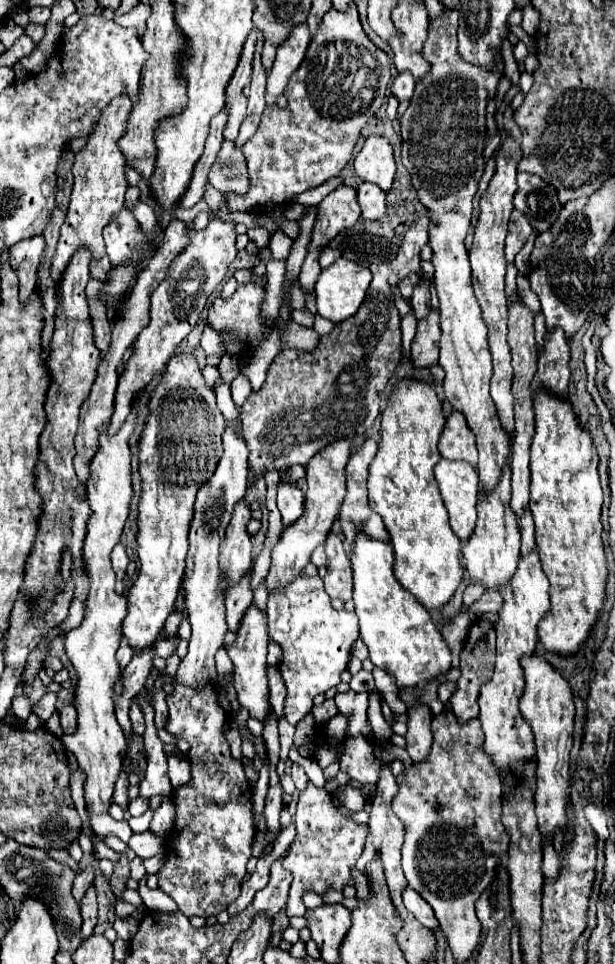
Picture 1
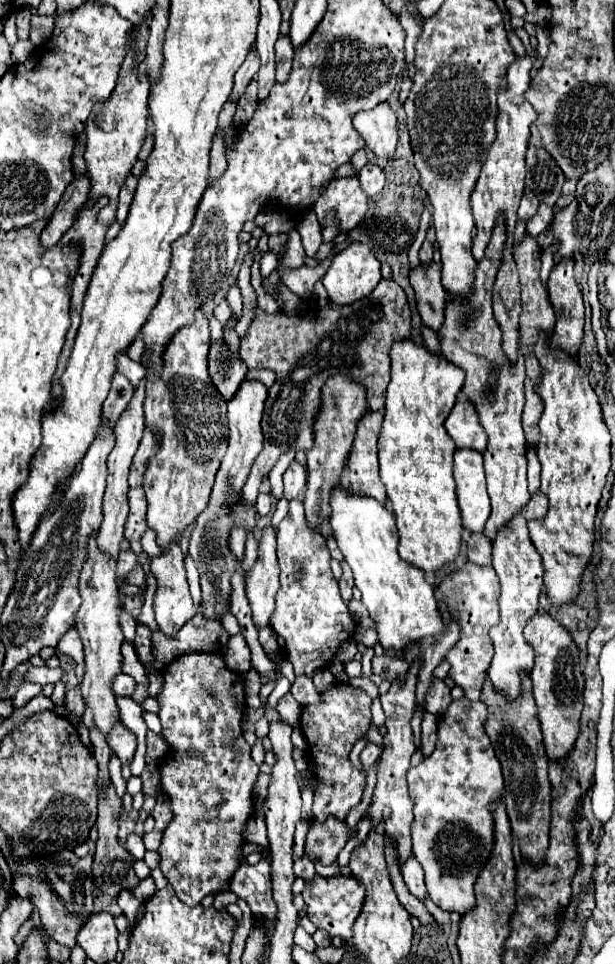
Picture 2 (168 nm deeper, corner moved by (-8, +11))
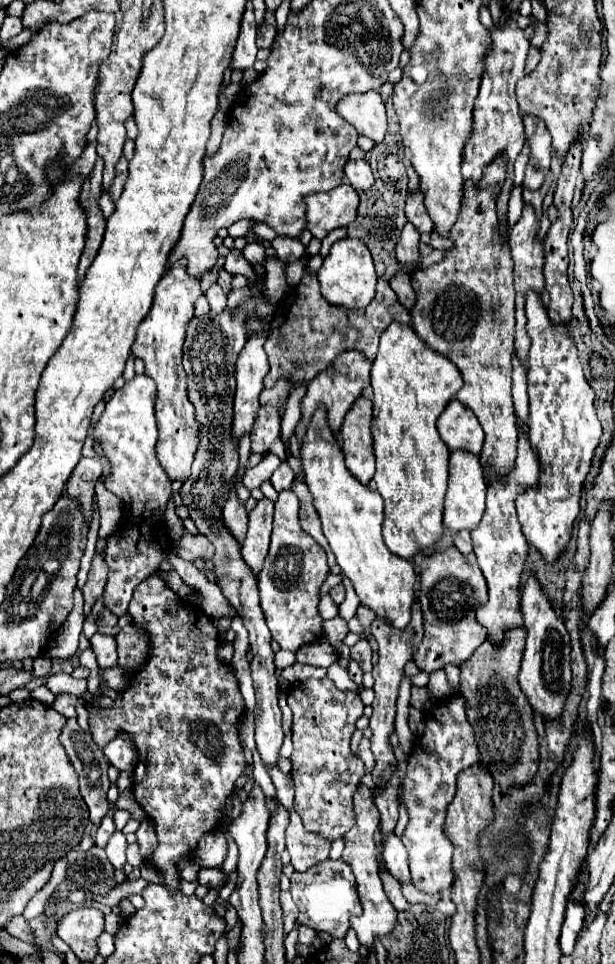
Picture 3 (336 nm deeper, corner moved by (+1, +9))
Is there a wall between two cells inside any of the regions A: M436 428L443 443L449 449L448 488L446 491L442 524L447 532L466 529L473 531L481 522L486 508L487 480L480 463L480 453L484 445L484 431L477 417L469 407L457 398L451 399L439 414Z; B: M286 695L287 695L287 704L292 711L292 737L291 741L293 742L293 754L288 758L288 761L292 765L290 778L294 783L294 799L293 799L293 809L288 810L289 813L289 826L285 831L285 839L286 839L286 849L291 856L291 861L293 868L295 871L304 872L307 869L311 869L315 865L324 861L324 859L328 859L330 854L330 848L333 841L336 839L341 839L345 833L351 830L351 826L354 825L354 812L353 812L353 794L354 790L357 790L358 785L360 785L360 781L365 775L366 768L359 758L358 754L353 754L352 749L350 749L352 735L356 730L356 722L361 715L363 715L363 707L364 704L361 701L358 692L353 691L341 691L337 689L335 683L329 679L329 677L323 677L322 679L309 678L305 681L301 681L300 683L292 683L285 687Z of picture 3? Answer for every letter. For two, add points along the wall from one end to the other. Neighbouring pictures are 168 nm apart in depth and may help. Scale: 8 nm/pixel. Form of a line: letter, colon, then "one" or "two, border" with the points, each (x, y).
A: two, border (449, 451), (463, 449), (479, 456)
B: two, border (292, 809), (300, 816), (302, 826), (305, 829), (324, 837), (330, 842)

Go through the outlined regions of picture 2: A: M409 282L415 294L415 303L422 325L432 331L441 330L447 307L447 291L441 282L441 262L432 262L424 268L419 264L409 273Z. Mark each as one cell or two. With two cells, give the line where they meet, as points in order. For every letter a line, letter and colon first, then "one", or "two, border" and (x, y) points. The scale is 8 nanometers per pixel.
A: one

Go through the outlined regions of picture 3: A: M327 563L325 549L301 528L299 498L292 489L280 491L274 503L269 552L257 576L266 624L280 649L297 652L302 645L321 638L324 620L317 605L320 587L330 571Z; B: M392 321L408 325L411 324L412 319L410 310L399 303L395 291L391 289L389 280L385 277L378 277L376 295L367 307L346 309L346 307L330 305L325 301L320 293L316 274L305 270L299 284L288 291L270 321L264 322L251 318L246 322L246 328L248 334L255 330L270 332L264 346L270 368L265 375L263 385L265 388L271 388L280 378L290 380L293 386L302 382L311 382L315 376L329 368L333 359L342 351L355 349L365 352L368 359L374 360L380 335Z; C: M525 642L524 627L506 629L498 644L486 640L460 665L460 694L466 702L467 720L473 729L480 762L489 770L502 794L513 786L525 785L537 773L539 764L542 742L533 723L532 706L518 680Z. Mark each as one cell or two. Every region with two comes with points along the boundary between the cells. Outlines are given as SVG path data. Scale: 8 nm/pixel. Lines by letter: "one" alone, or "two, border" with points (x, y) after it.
A: one
B: one
C: one

